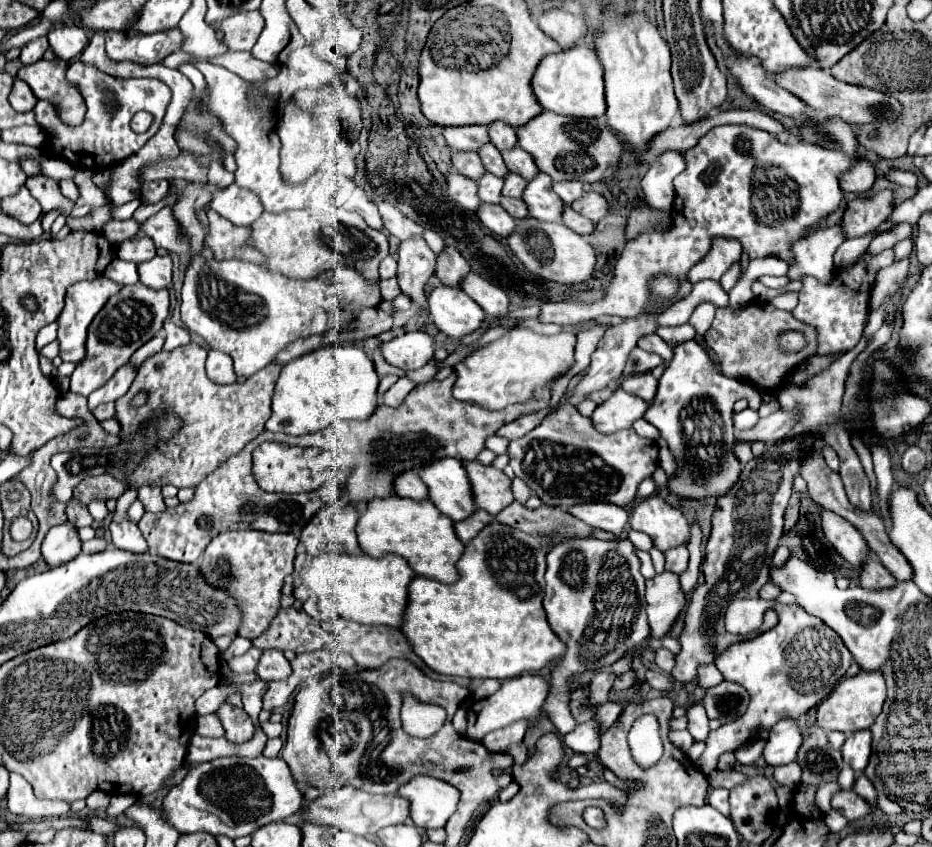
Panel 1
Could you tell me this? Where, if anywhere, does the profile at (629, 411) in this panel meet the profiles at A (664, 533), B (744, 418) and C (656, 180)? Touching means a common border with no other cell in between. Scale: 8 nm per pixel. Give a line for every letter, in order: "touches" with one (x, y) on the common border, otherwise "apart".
A: apart
B: apart
C: apart

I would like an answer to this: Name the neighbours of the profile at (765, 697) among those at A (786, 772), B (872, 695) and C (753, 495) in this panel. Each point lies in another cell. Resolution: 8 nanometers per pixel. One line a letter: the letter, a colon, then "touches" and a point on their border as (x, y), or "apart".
A: apart
B: touches (832, 689)
C: touches (721, 650)

